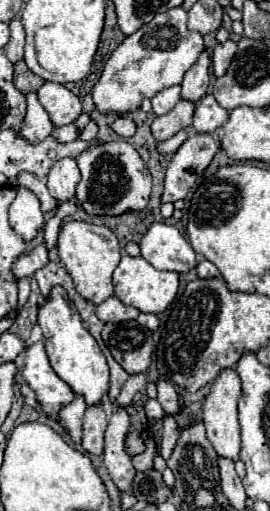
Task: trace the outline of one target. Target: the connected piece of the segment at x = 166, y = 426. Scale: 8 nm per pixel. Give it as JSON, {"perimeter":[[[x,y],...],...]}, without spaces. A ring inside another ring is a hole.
{"perimeter":[[[167,414],[163,418],[163,438],[161,438],[161,456],[163,456],[163,460],[169,460],[169,456],[173,454],[173,448],[179,440],[179,434],[181,434],[181,428],[179,428],[177,420]]]}

